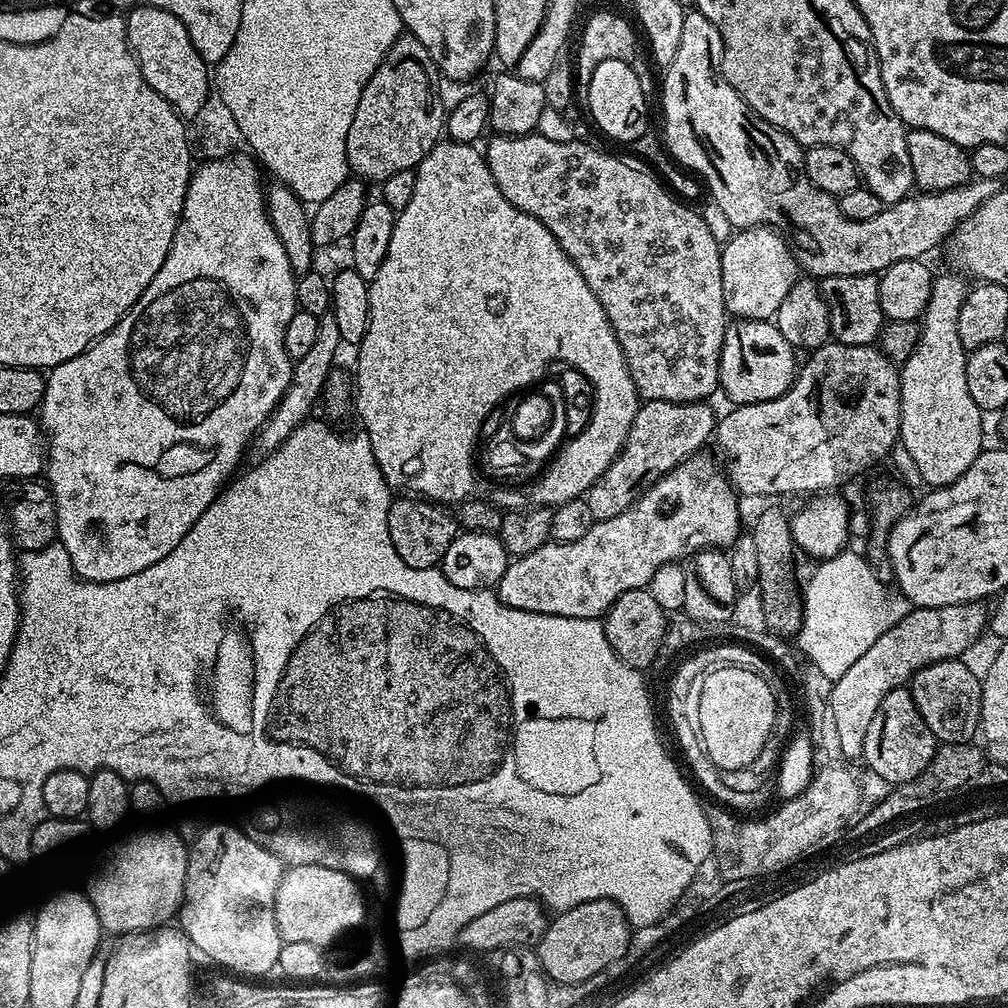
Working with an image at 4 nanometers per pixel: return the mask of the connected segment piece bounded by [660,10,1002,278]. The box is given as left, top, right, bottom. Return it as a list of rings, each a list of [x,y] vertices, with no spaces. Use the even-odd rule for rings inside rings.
[[[695,10],[685,11],[682,42],[678,42],[678,54],[674,54],[674,62],[666,65],[665,72],[668,73],[664,76],[664,89],[660,92],[660,104],[664,107],[662,139],[677,164],[699,177],[706,188],[708,183],[713,202],[733,224],[733,229],[768,225],[769,228],[779,230],[790,241],[799,267],[809,277],[823,278],[842,274],[870,276],[885,272],[894,262],[927,257],[927,252],[934,251],[939,244],[941,247],[952,231],[966,218],[970,218],[978,206],[982,206],[982,202],[994,198],[994,194],[1002,190],[999,180],[973,178],[950,190],[909,194],[896,204],[885,207],[874,218],[866,218],[866,222],[854,222],[842,214],[837,197],[826,194],[826,190],[818,190],[818,186],[810,182],[804,169],[805,149],[802,145],[790,134],[763,120],[742,99],[738,90],[726,82],[722,74],[723,53],[722,34],[714,30],[714,22]]]

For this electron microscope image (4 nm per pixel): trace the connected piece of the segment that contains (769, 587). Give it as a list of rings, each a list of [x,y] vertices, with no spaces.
[[[778,506],[766,507],[756,518],[750,534],[754,538],[757,550],[758,580],[757,590],[760,590],[762,612],[766,620],[765,625],[777,635],[797,635],[802,624],[803,601],[798,589],[790,582],[790,556],[796,552],[792,542],[792,526],[789,513]]]

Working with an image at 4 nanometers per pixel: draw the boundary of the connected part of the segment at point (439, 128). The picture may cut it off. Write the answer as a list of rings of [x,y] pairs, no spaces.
[[[401,34],[384,55],[384,60],[374,70],[370,82],[362,90],[362,98],[358,98],[358,110],[354,110],[354,118],[350,122],[350,130],[346,134],[346,158],[349,169],[364,182],[383,182],[390,174],[398,174],[402,170],[414,170],[430,154],[435,144],[440,143],[446,128],[446,108],[440,105],[440,96],[436,93],[436,63],[430,58],[426,46],[418,42],[411,34]]]

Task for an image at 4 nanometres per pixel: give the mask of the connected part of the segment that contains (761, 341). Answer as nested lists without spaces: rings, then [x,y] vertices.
[[[733,319],[724,329],[720,355],[720,388],[732,399],[733,405],[766,402],[778,398],[796,381],[798,371],[797,349],[769,320]]]

